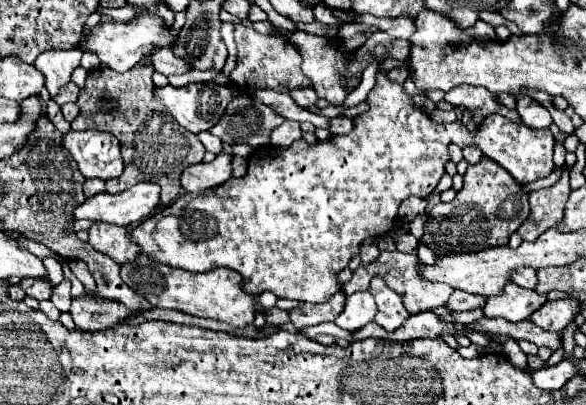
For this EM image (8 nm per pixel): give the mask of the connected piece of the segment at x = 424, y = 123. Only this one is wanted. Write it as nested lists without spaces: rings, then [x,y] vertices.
[[[385,74],[377,76],[377,84],[369,92],[367,102],[371,106],[369,112],[359,114],[353,120],[355,126],[349,134],[331,136],[315,146],[309,146],[301,138],[283,150],[273,146],[255,150],[249,156],[247,174],[243,178],[229,178],[229,182],[203,194],[185,194],[163,212],[153,214],[139,224],[131,232],[131,240],[145,256],[159,264],[189,272],[207,272],[215,266],[225,266],[243,276],[243,286],[249,294],[259,296],[269,290],[277,298],[319,304],[329,300],[341,288],[335,274],[347,268],[349,260],[359,254],[361,242],[379,236],[393,226],[403,198],[411,194],[427,198],[435,190],[437,182],[445,174],[449,142],[455,142],[461,148],[475,144],[485,156],[501,164],[519,184],[545,178],[555,168],[555,140],[547,128],[531,130],[523,122],[511,122],[501,114],[489,114],[477,134],[471,134],[461,122],[435,124],[425,112],[413,106],[411,96],[405,94],[403,86],[389,82]]]

